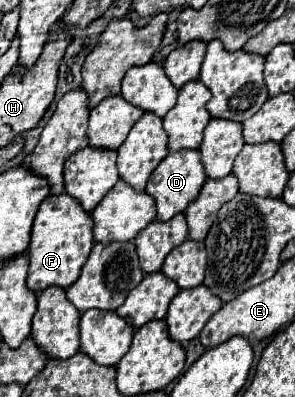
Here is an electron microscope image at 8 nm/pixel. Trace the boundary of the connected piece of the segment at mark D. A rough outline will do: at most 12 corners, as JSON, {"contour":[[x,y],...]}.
{"contour":[[199,149],[171,151],[147,193],[165,221],[187,209],[207,181]]}

